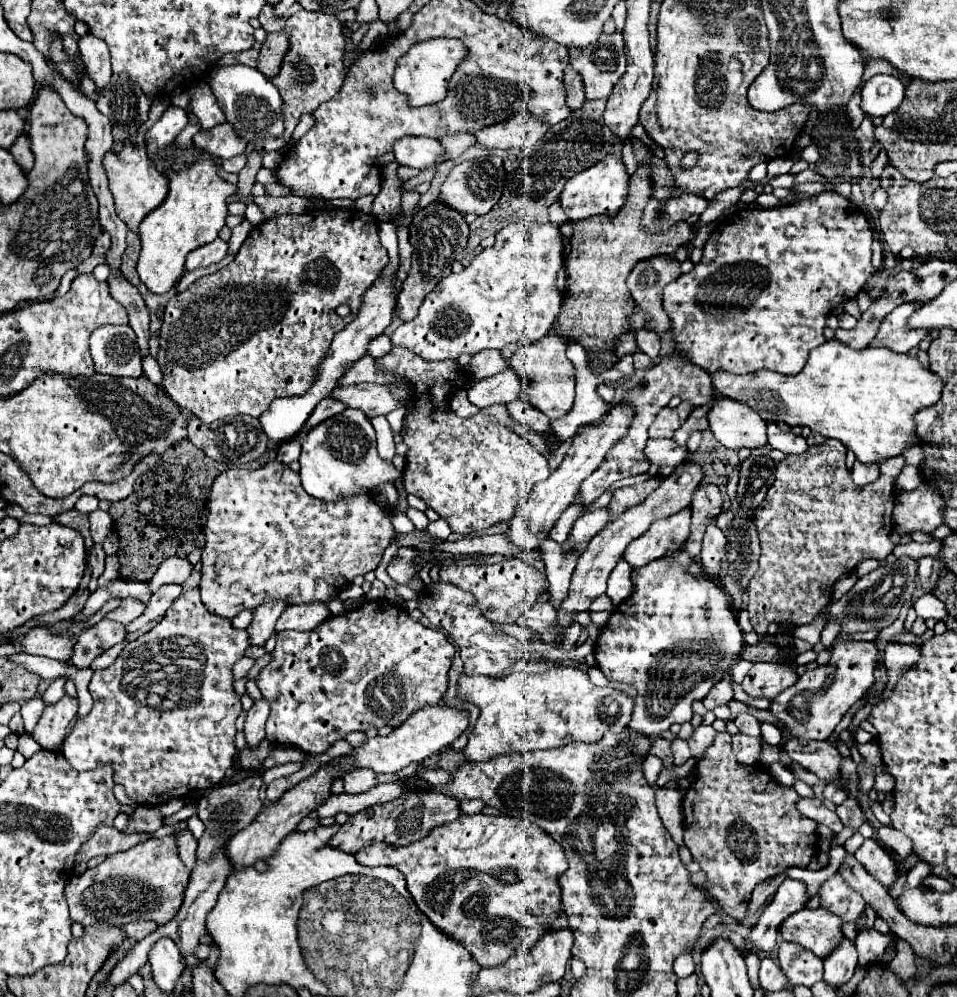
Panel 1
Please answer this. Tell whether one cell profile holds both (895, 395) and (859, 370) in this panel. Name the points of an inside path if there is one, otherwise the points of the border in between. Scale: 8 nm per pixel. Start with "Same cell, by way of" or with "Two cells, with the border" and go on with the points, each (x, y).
Same cell, by way of (883, 388)

